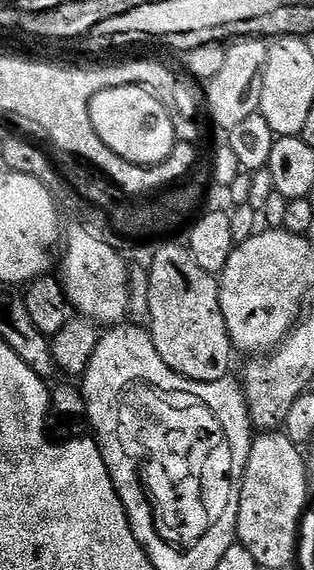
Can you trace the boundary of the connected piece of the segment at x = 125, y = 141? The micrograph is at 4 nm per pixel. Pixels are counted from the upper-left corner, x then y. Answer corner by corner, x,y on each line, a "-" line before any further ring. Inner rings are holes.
107,86
102,92
98,92
90,100
90,120
94,124
94,132
106,144
109,150
115,152
122,161
128,161
138,167
156,166
171,156
173,148
177,144
176,129
170,124
168,110
153,91
142,86

